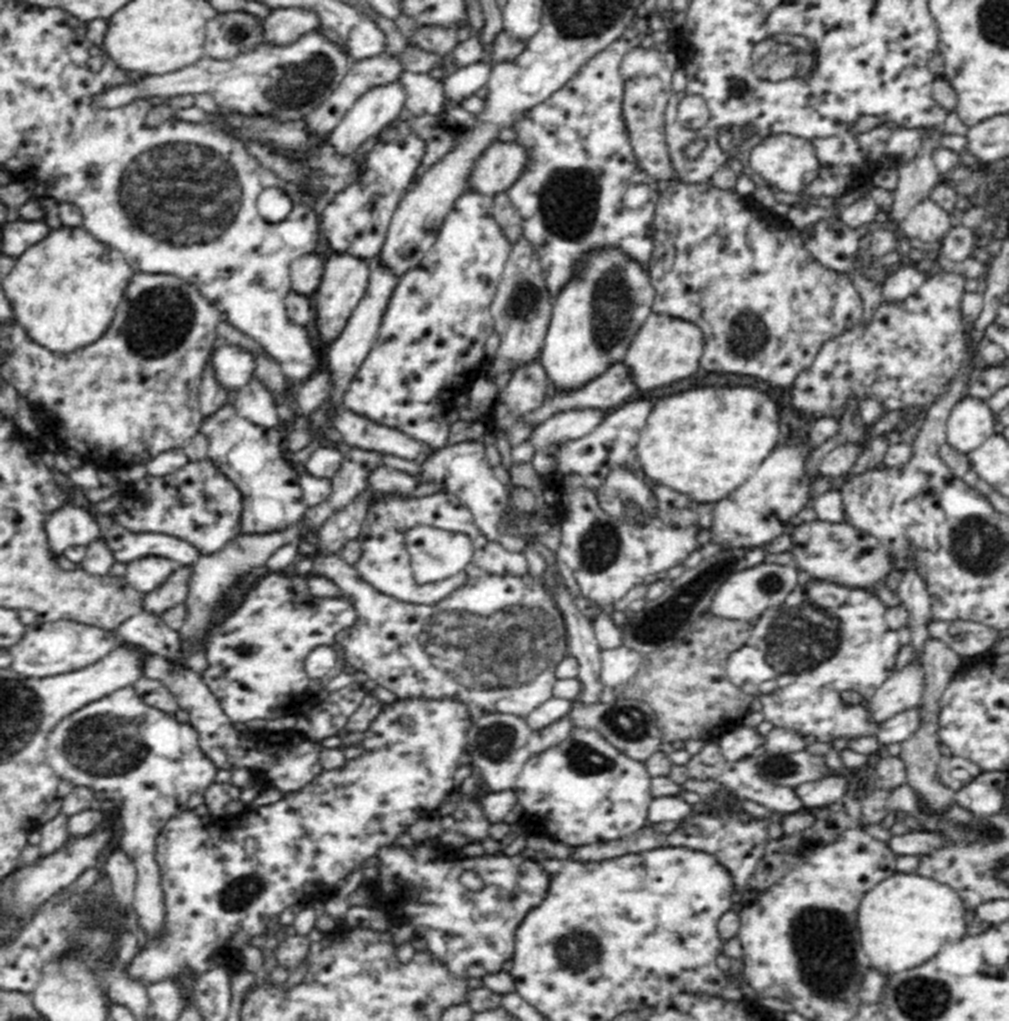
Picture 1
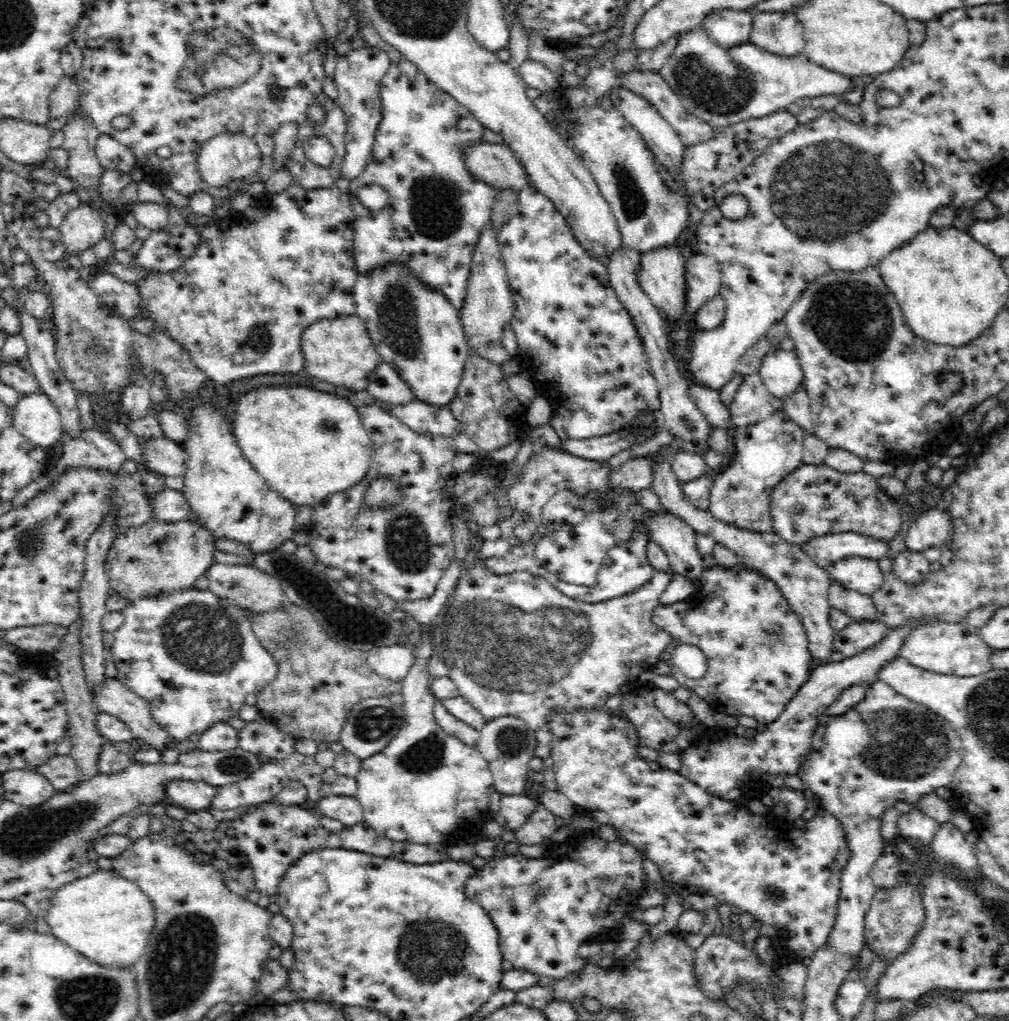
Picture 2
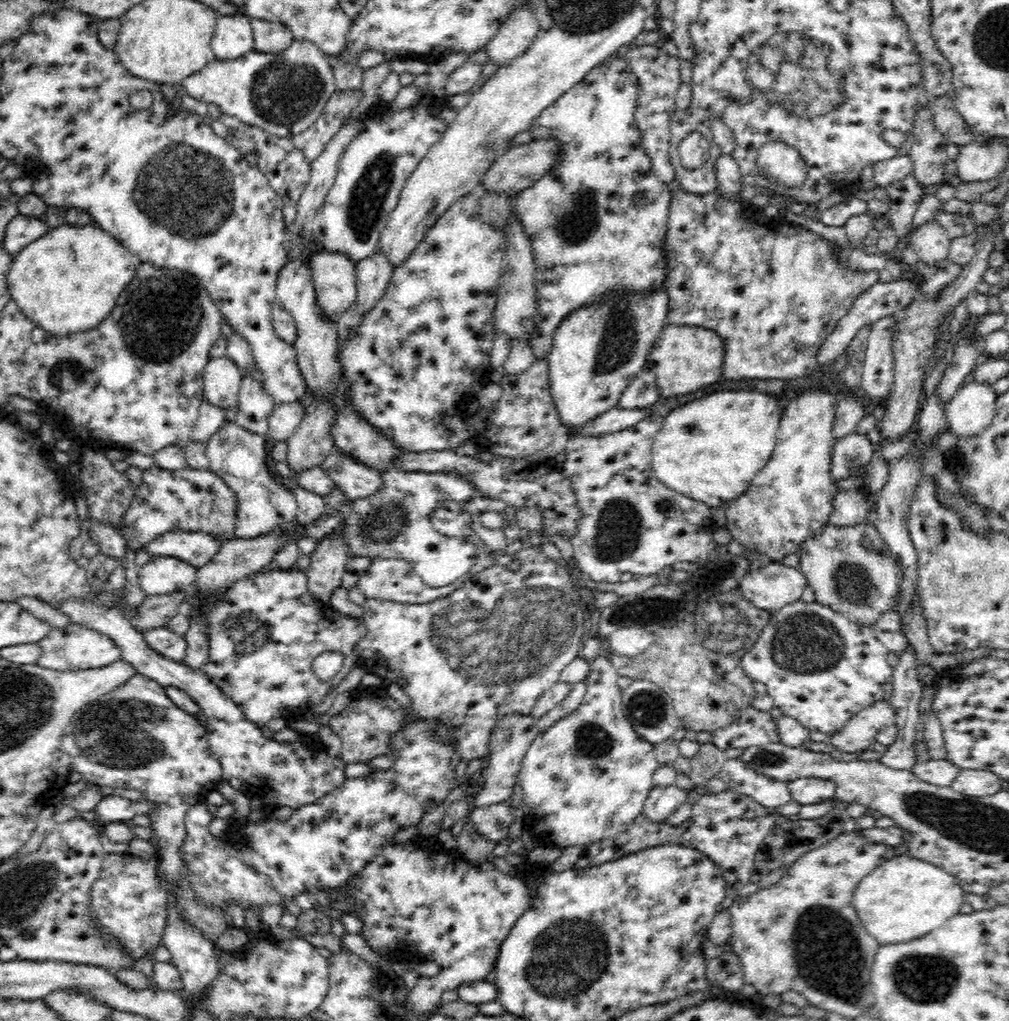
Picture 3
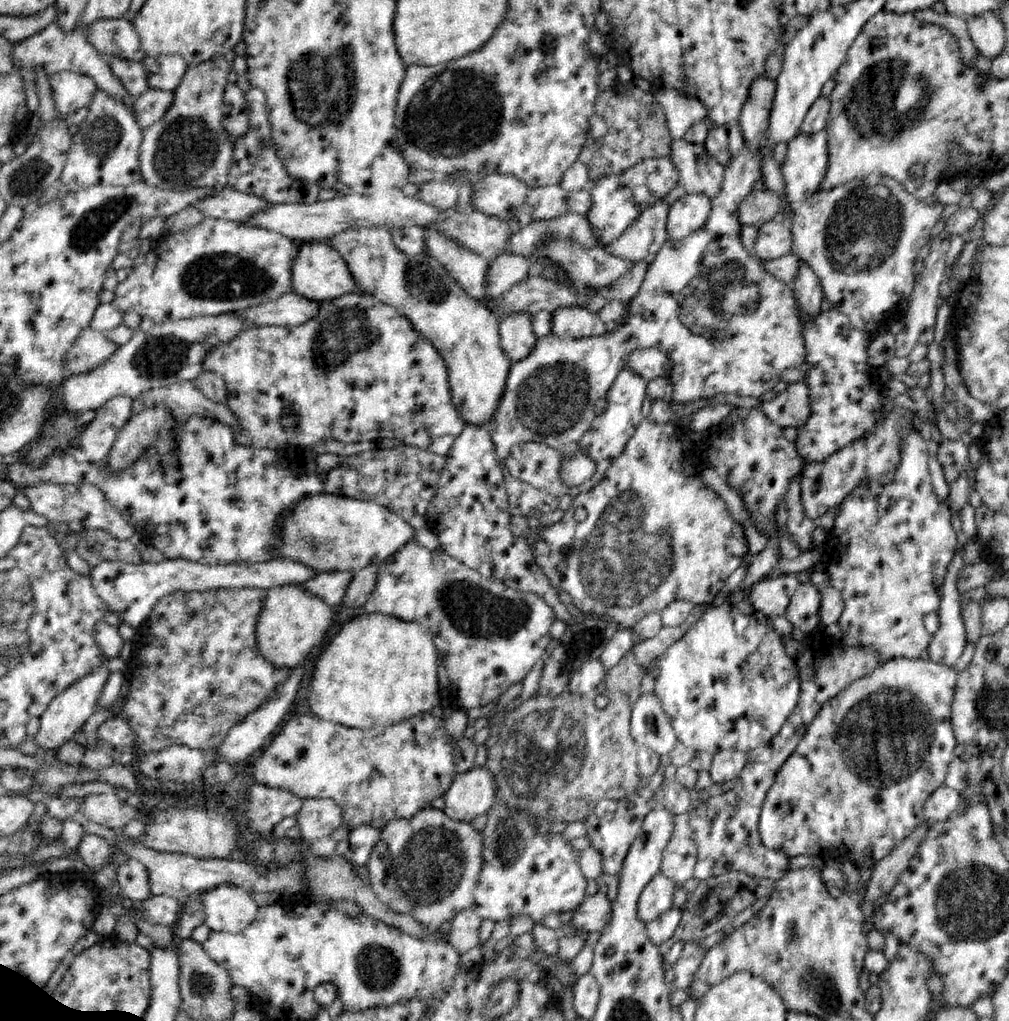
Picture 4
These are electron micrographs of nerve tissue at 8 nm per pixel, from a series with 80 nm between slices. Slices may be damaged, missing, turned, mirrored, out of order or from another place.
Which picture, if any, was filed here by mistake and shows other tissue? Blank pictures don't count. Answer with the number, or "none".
none

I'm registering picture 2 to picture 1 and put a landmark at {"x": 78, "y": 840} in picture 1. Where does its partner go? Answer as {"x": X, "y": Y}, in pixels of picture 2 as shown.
{"x": 930, "y": 840}

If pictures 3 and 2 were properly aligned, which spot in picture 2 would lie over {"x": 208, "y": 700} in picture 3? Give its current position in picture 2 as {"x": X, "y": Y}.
{"x": 813, "y": 702}

